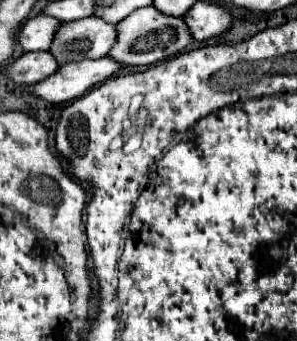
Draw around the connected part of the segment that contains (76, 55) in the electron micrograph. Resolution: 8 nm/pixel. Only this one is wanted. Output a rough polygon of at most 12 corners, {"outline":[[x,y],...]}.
{"outline":[[91,16],[63,24],[49,52],[63,64],[103,58],[115,24]]}

